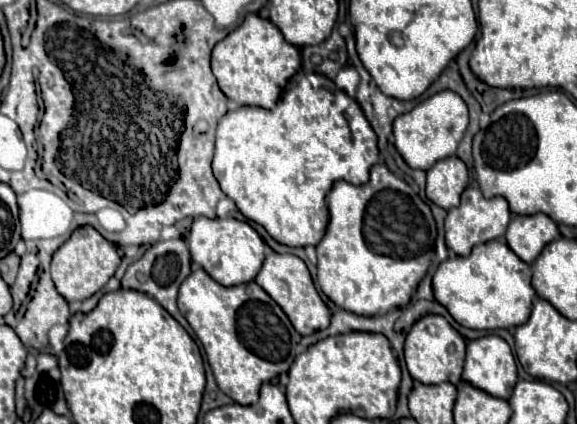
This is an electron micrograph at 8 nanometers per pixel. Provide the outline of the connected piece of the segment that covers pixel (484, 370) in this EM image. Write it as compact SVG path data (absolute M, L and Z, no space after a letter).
M486 335L476 341L470 341L468 349L466 349L466 363L464 363L462 379L492 397L508 399L510 391L514 389L514 383L518 383L516 361L514 361L514 355L512 355L512 349L508 347L508 343L498 335Z

